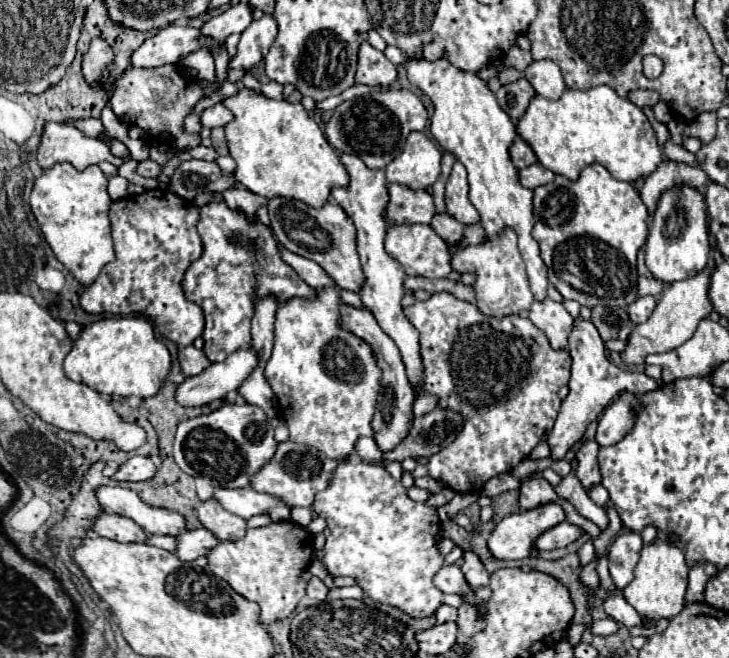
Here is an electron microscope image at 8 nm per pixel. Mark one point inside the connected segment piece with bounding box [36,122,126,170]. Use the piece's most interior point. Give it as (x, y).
(59, 142)

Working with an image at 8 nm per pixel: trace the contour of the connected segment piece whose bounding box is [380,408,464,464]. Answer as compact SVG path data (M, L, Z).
M434 408L426 416L412 420L408 436L394 450L384 452L380 464L390 464L394 460L402 462L406 458L418 458L418 456L430 458L432 454L440 452L440 448L452 444L462 424L464 420L458 412Z

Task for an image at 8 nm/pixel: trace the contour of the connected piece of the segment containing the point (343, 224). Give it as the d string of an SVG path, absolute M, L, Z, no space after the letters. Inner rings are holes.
M274 196L268 200L268 214L270 226L286 250L316 260L336 280L338 286L360 292L364 274L360 260L356 258L356 228L350 216L338 204L326 202L322 208L310 208L302 200Z

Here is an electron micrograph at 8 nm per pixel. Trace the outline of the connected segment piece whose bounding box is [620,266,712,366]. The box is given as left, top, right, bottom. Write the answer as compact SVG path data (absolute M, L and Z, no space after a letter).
M708 266L708 268L704 268L704 272L696 274L694 278L676 282L676 284L672 284L672 288L666 288L662 292L660 302L656 304L650 318L646 322L638 324L632 330L632 334L628 336L626 348L620 352L620 358L624 360L624 364L630 364L630 366L642 364L648 354L668 352L672 348L678 348L692 336L692 332L696 332L696 324L712 312L712 304L708 300L710 272L712 272L712 268Z

